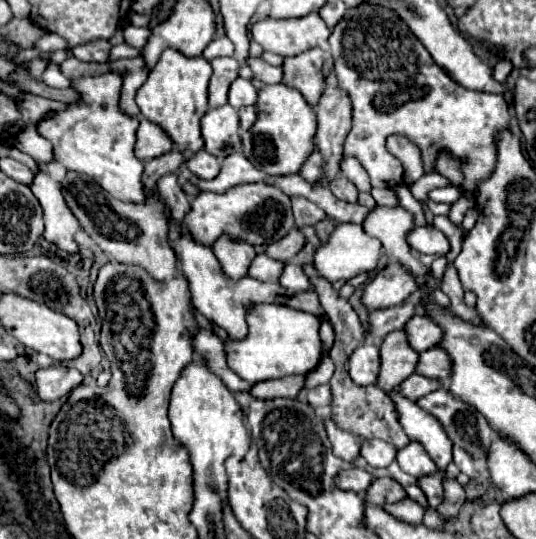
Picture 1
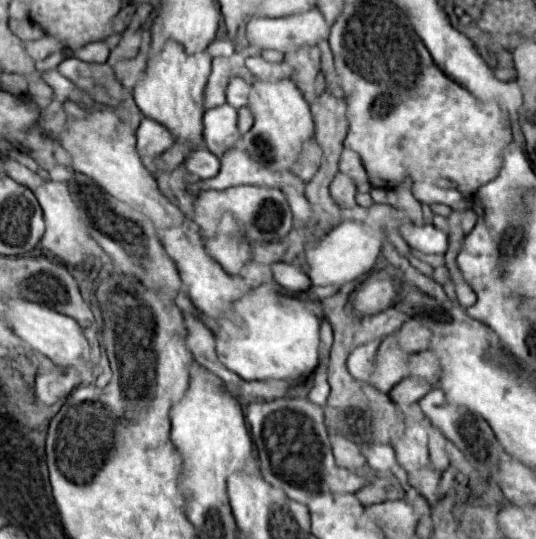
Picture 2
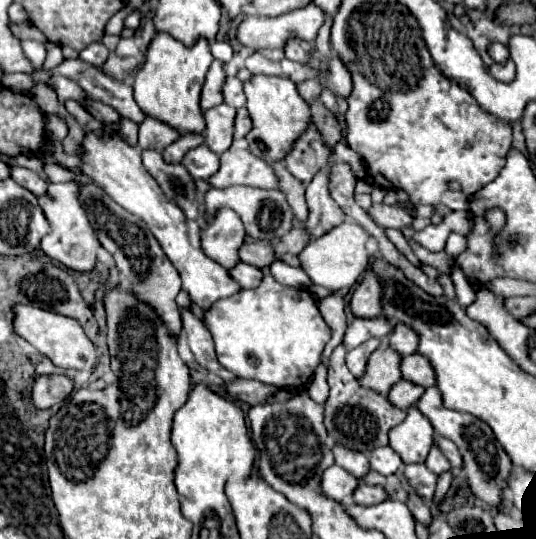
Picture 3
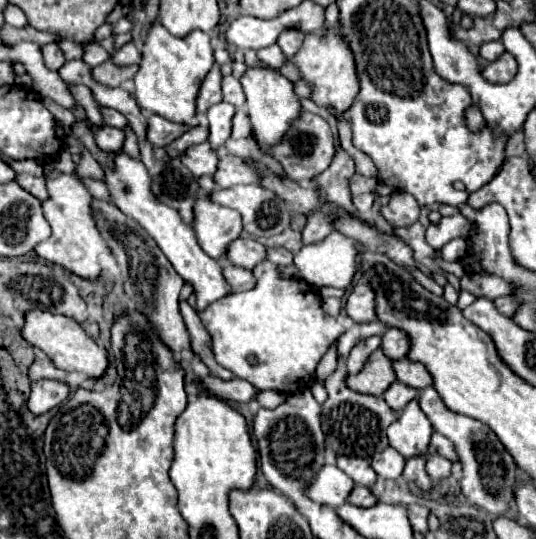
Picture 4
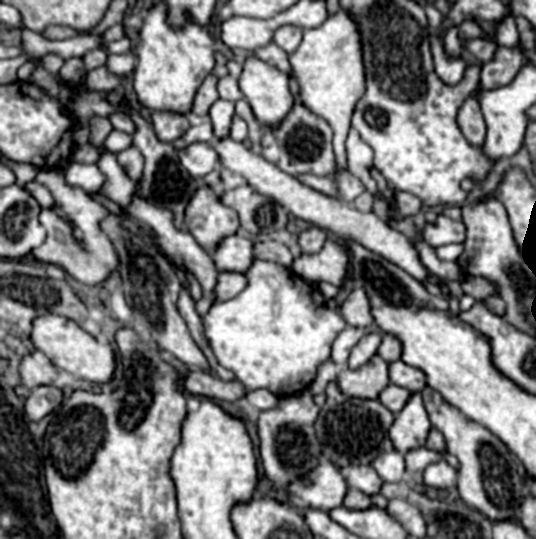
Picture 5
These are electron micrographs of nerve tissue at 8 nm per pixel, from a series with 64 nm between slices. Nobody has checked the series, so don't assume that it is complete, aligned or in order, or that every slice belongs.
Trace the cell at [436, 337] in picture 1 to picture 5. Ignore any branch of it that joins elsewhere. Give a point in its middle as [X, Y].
[390, 351]

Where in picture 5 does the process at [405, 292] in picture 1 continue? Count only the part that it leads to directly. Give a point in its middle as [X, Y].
[357, 311]

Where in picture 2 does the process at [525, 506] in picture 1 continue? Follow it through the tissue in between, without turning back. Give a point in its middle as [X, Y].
[531, 529]

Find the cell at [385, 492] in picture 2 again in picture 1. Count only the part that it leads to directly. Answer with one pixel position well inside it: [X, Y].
[383, 491]

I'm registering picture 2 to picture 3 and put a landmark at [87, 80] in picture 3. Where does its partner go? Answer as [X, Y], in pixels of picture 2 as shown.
[87, 80]

